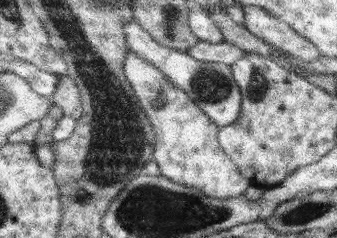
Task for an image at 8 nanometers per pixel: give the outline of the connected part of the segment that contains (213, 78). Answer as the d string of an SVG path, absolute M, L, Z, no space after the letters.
M132 17L123 24L123 31L129 50L139 54L141 58L149 60L153 66L159 68L163 74L169 76L171 84L185 90L185 93L201 108L212 123L219 128L234 123L240 117L243 108L243 97L239 86L234 80L232 69L224 63L203 63L189 57L189 53L177 51L157 43L147 30L141 27L137 18Z

